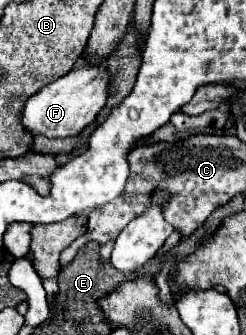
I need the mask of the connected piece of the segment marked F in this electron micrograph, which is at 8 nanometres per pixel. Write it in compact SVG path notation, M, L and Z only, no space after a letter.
M77 65L67 75L45 85L25 101L21 109L21 125L29 135L45 135L51 139L65 139L83 133L105 107L109 75L103 65Z

